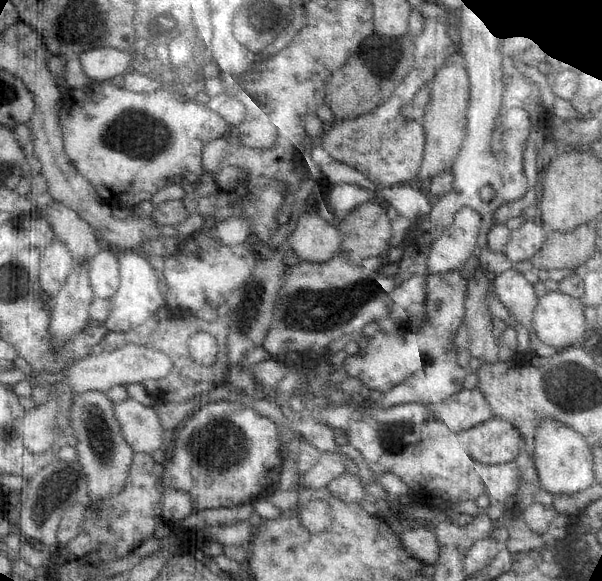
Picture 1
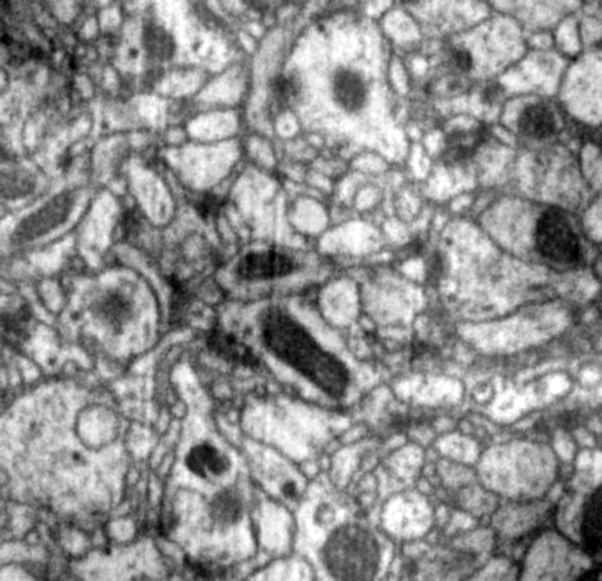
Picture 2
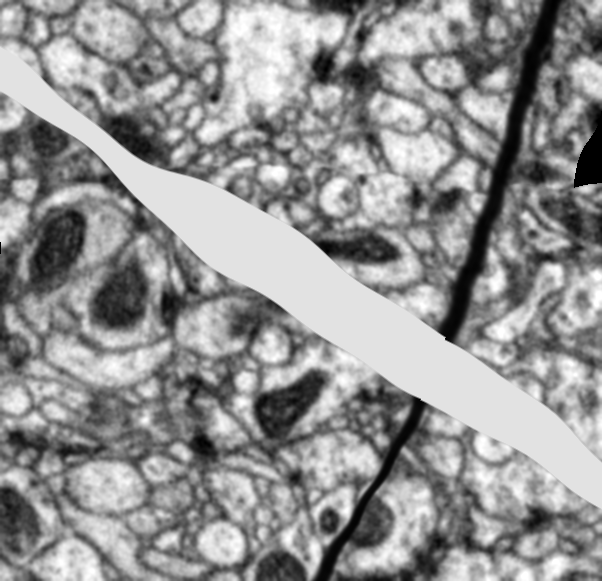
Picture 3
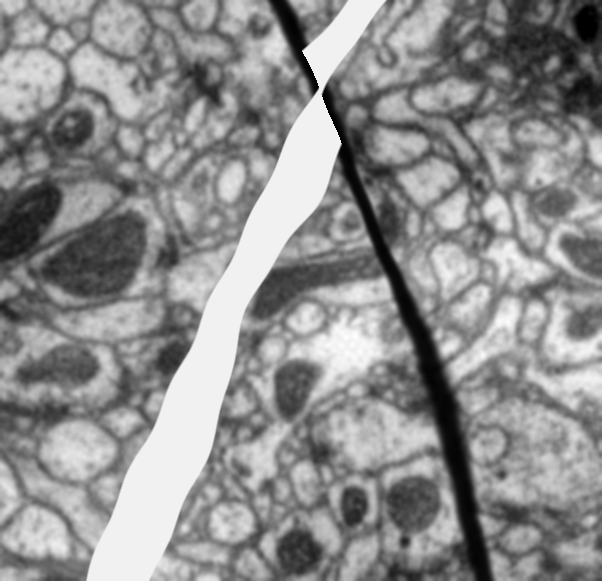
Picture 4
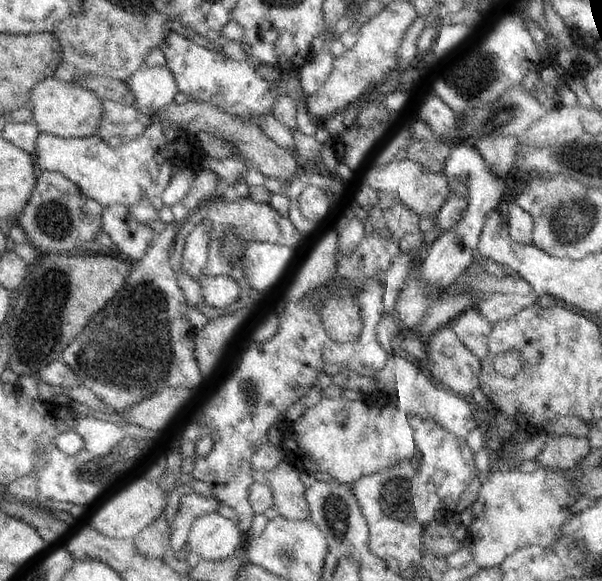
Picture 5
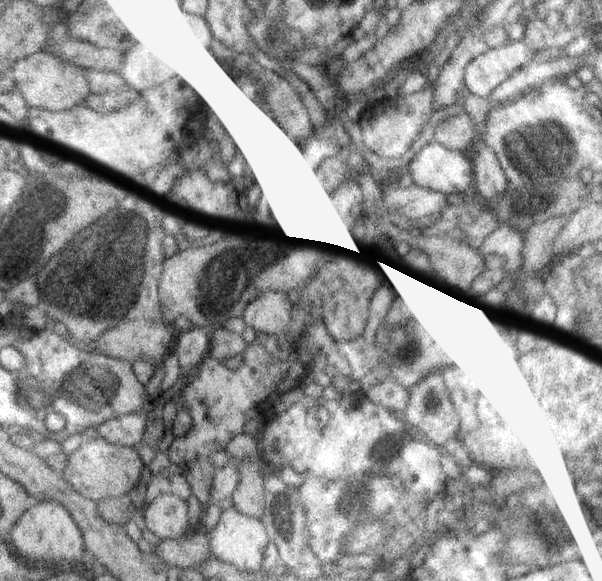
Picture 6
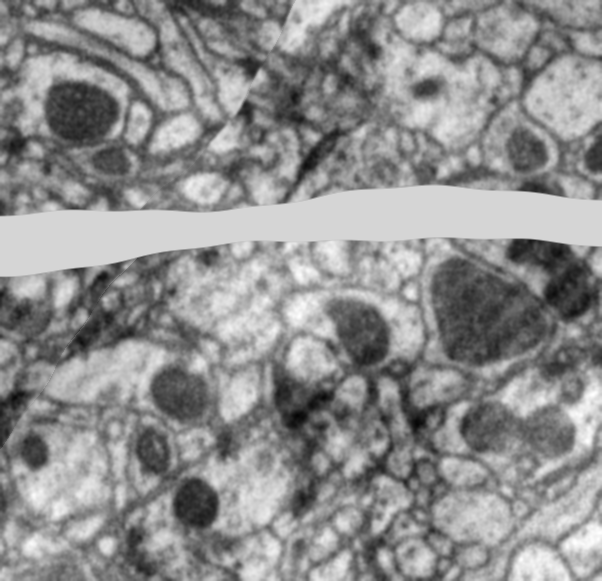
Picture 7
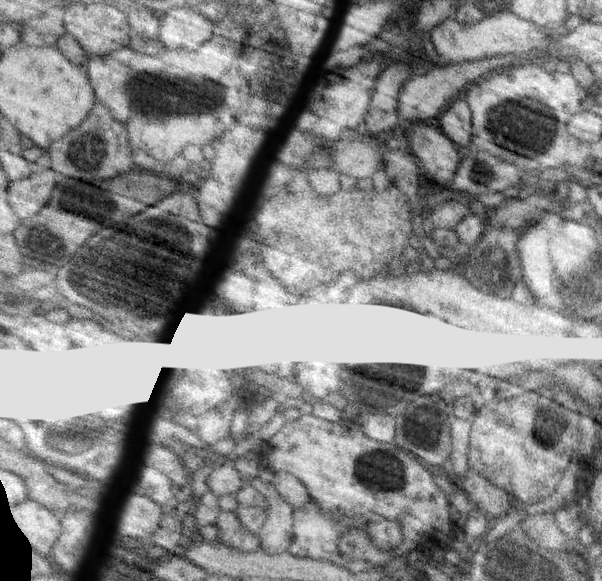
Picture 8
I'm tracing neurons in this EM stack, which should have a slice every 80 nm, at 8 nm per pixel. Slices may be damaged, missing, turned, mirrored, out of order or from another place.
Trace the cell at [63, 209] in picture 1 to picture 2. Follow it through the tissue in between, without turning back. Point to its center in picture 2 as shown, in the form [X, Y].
[226, 90]

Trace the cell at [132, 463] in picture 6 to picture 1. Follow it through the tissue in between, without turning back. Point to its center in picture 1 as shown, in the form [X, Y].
[576, 191]

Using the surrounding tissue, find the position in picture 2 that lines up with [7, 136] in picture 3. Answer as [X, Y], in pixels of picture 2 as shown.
[578, 129]

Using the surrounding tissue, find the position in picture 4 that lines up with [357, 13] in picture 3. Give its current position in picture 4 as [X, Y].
[310, 33]

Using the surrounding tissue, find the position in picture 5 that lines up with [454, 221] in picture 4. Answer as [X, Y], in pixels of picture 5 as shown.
[404, 142]

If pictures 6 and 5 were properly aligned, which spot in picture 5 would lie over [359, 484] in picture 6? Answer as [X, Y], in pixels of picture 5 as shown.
[400, 481]

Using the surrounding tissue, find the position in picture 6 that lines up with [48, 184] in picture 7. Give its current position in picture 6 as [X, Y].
[581, 232]

